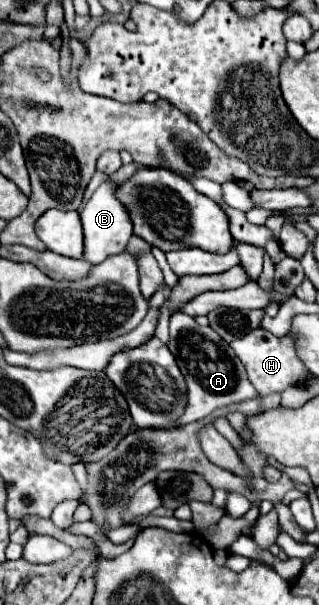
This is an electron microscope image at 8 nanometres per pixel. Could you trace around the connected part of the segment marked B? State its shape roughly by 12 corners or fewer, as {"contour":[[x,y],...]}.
{"contour":[[106,179],[80,213],[84,259],[126,251],[132,221]]}

